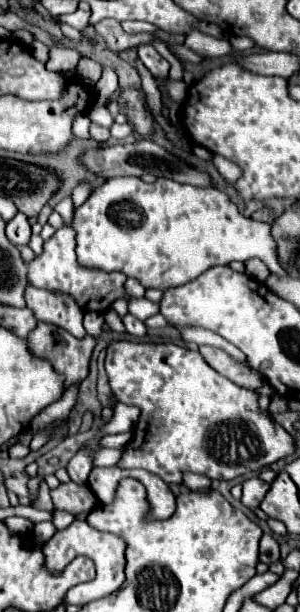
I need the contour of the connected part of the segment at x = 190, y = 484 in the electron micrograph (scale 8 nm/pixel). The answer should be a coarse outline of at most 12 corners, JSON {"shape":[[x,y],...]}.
{"shape":[[192,473],[186,487],[193,491],[210,488],[210,479]]}

